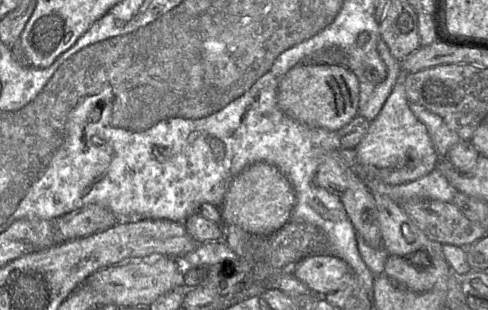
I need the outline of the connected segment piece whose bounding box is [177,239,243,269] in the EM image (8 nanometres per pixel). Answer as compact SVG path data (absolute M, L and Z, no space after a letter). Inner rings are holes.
M220 239L197 245L195 250L177 261L180 261L183 269L189 269L189 266L209 267L226 260L243 260L243 257L236 254L223 239Z

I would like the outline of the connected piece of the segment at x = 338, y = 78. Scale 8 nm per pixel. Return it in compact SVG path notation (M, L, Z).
M298 64L281 79L277 102L290 118L308 126L339 131L359 113L359 80L345 66Z

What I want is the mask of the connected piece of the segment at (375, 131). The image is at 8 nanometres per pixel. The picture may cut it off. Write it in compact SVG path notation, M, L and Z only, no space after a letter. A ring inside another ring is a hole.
M401 69L388 99L355 151L355 173L363 180L367 175L388 185L399 185L430 174L440 157L436 153L428 131L409 108Z

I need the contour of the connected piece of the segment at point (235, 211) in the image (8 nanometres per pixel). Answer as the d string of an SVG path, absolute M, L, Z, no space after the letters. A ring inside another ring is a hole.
M257 162L231 181L220 210L224 224L234 224L250 234L267 235L290 220L294 205L295 193L286 177L274 165Z

